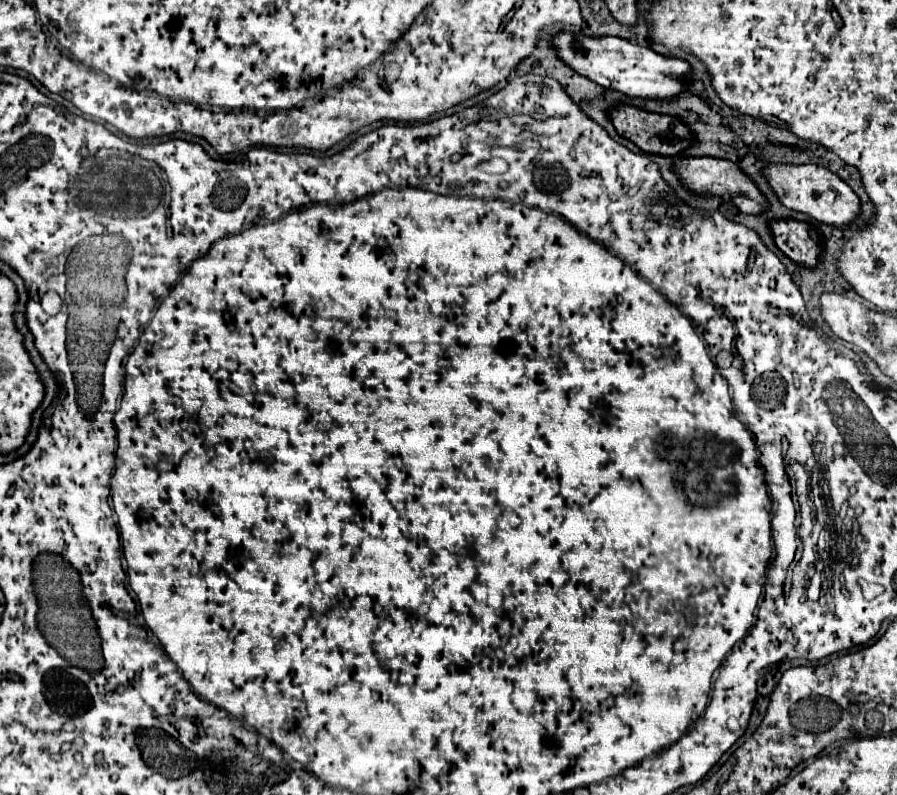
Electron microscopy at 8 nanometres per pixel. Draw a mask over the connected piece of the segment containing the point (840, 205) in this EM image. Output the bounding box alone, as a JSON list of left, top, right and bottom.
[763,165,861,229]

